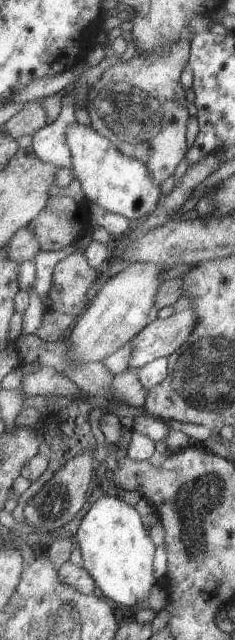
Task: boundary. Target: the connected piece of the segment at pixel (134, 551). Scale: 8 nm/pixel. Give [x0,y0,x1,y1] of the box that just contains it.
[74,497,156,608]

